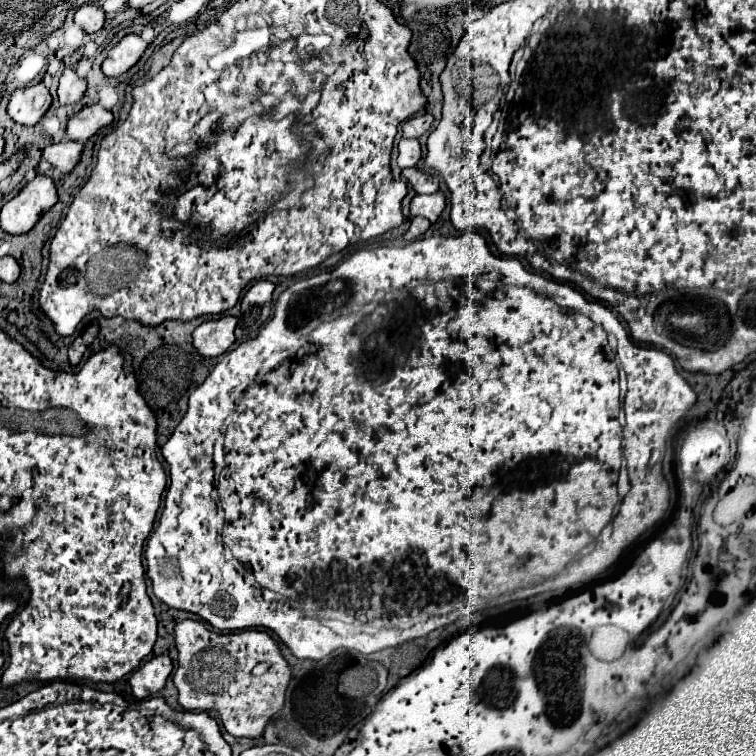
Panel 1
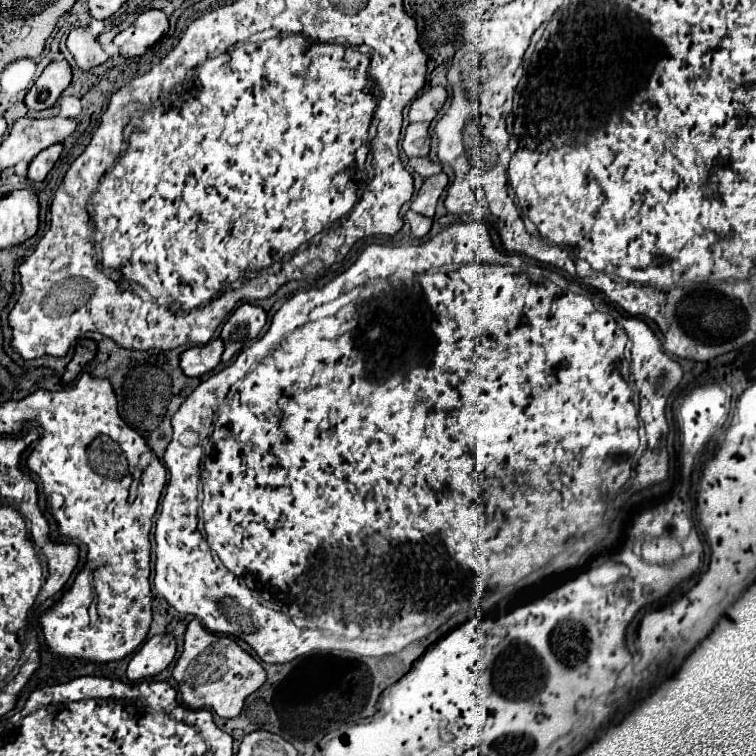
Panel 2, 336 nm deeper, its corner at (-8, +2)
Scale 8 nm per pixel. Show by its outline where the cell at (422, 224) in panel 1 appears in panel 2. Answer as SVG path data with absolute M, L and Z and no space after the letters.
M409 210L409 212L405 214L405 218L409 220L411 232L413 232L415 238L423 238L423 236L431 230L431 218L427 218L427 216L421 216L421 214L415 214L415 212Z

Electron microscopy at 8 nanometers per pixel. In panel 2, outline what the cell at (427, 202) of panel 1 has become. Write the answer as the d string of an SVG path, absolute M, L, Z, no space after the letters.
M443 172L427 178L425 184L421 186L419 194L411 200L411 210L417 212L417 214L423 214L423 216L433 216L435 206L439 202L439 196L447 188L447 184L449 184L449 178Z

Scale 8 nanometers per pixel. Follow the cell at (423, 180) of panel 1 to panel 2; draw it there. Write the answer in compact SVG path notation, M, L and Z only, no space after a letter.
M411 158L411 160L409 160L409 166L411 166L417 174L421 174L423 178L429 178L429 176L435 176L435 174L441 172L441 166L435 164L435 162L431 162L429 158Z

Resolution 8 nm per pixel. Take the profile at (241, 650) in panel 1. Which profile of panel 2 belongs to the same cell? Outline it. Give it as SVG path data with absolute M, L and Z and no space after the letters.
M193 618L187 626L183 654L177 660L177 668L173 668L173 678L179 682L179 692L183 688L183 702L189 708L213 708L221 718L237 718L247 696L265 684L267 672L233 638L207 632L207 628Z

